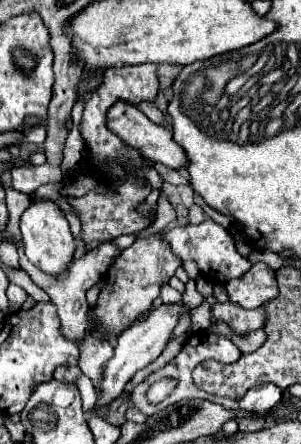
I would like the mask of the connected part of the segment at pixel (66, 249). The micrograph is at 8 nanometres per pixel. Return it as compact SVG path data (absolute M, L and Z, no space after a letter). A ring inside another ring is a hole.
M52 201L30 205L22 215L20 231L22 231L26 257L28 257L30 263L34 263L40 271L44 271L44 273L48 273L52 277L60 277L60 275L64 275L68 271L68 267L70 267L72 259L74 259L76 243L74 243L74 237L70 233L70 225L64 219L58 205L54 205Z

